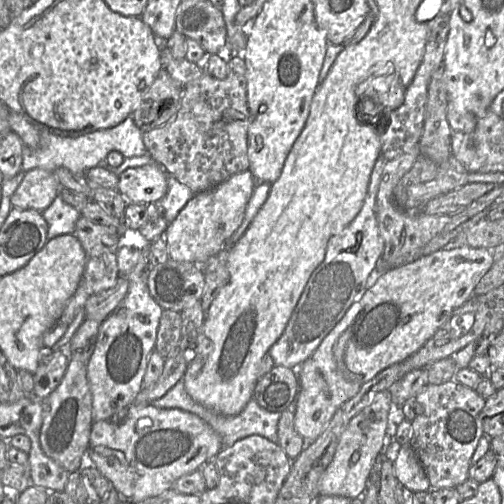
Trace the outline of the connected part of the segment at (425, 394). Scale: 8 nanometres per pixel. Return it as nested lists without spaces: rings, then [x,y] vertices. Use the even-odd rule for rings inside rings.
[[[454,380],[440,385],[427,384],[416,396],[422,413],[412,421],[409,440],[418,460],[423,466],[431,489],[452,489],[469,479],[472,456],[478,442],[484,436],[481,411],[485,400]]]

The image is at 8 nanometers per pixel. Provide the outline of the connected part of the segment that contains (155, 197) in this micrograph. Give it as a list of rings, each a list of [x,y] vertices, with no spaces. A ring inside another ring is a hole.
[[[157,163],[128,168],[119,175],[118,192],[128,203],[146,204],[149,218],[163,216],[159,201],[168,190],[167,172]]]

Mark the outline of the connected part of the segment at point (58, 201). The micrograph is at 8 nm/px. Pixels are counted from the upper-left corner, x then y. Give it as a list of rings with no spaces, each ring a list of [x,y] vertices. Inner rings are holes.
[[[57,196],[54,202],[42,212],[42,215],[48,223],[47,238],[51,240],[60,235],[75,234],[76,223],[81,213]]]

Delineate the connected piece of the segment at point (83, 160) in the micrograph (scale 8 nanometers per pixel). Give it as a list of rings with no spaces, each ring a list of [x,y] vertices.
[[[131,116],[114,127],[79,136],[67,136],[40,130],[40,144],[37,148],[31,149],[23,146],[22,171],[26,173],[33,169],[44,169],[55,172],[63,167],[75,174],[84,174],[91,168],[103,165],[107,155],[113,151],[122,153],[125,158],[149,154],[143,142],[143,132]]]

